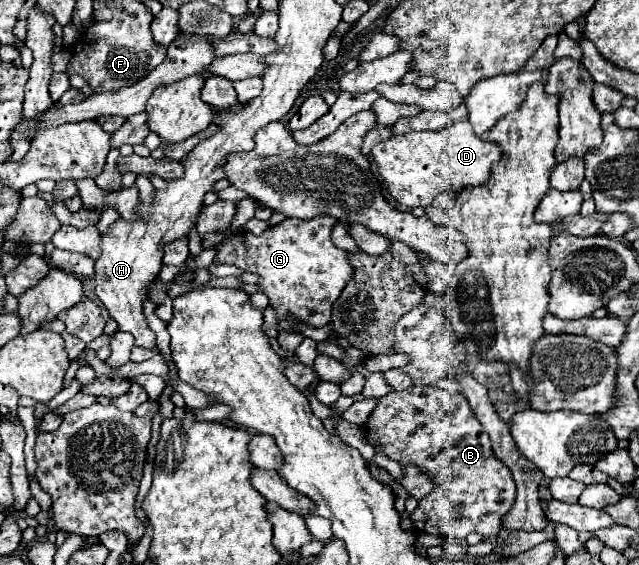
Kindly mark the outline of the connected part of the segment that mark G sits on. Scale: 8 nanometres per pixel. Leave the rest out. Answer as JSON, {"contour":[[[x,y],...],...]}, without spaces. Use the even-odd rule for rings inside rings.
{"contour":[[[315,217],[311,221],[285,219],[261,235],[251,235],[247,231],[231,235],[217,245],[215,261],[233,263],[243,271],[257,273],[261,277],[259,285],[269,297],[269,303],[275,307],[277,317],[293,313],[307,325],[323,327],[329,323],[331,305],[353,279],[355,271],[347,251],[333,245],[331,231],[331,217]]]}

